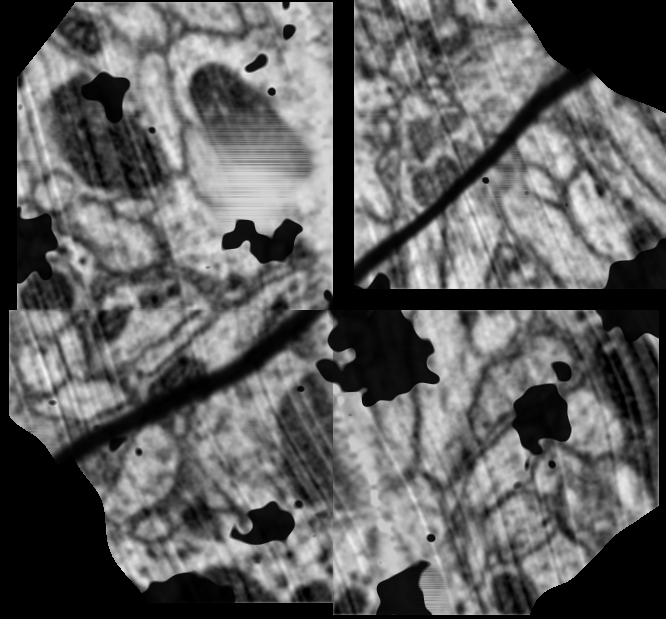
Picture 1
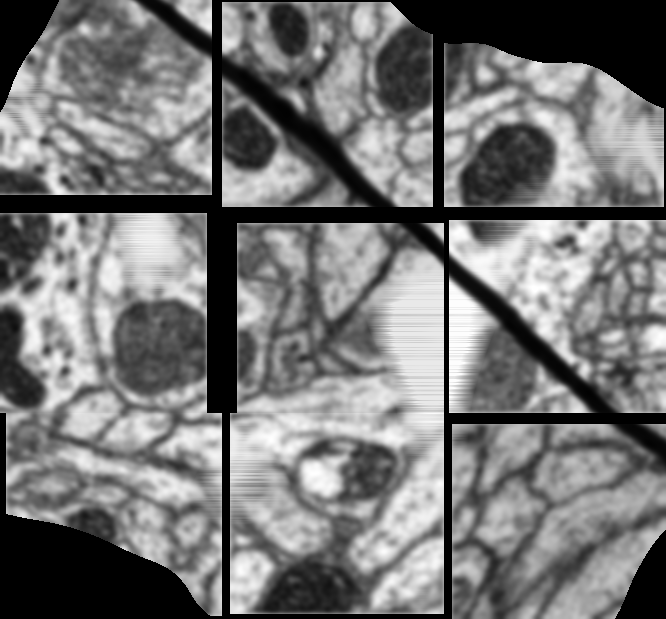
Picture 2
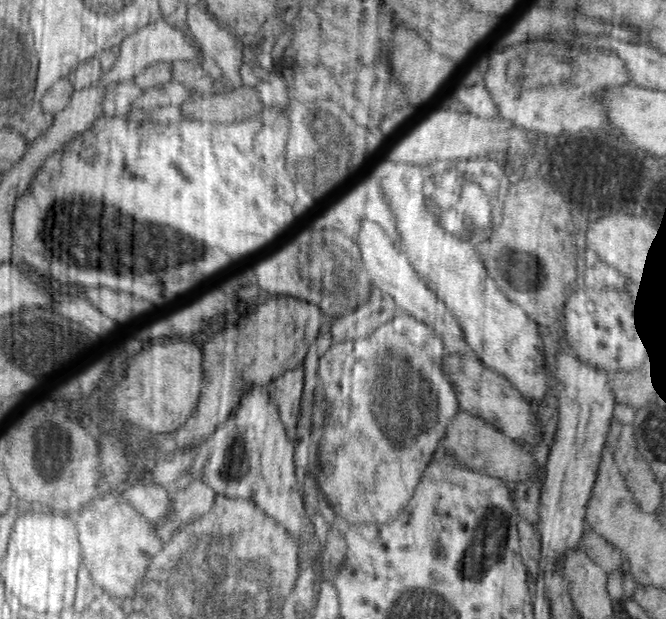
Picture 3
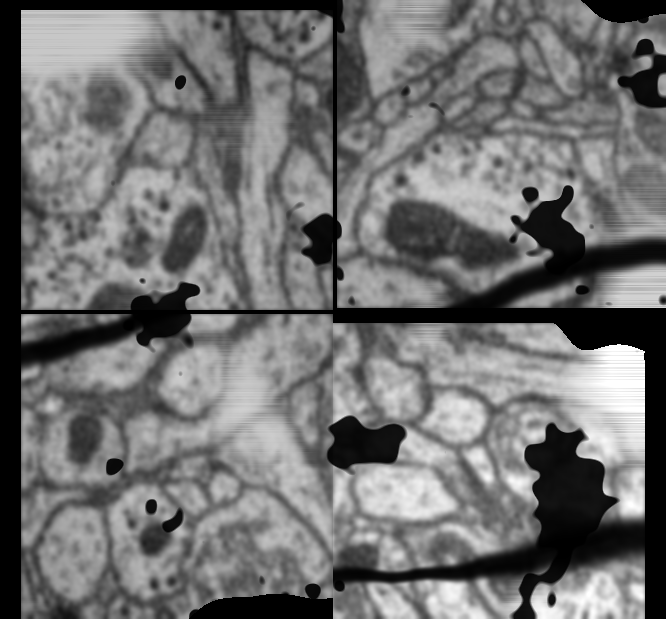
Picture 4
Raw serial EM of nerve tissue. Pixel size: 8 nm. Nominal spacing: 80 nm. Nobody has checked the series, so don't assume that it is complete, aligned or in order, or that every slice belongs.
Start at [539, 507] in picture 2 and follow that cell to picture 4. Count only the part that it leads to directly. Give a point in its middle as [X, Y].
[457, 417]

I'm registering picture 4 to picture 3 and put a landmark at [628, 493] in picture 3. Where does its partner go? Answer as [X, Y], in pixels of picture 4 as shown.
[325, 176]

